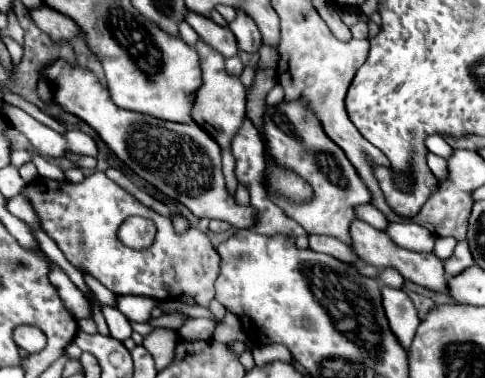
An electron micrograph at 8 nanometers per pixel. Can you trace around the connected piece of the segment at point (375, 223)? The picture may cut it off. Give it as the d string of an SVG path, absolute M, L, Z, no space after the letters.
M363 205L363 207L355 208L356 217L362 221L369 223L371 226L379 230L387 229L389 221L385 219L385 215L373 207L373 205Z

